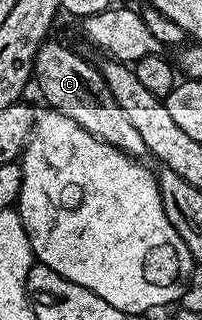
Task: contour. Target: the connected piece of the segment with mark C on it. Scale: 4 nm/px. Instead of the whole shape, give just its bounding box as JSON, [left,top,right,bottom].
[32,41,149,159]

